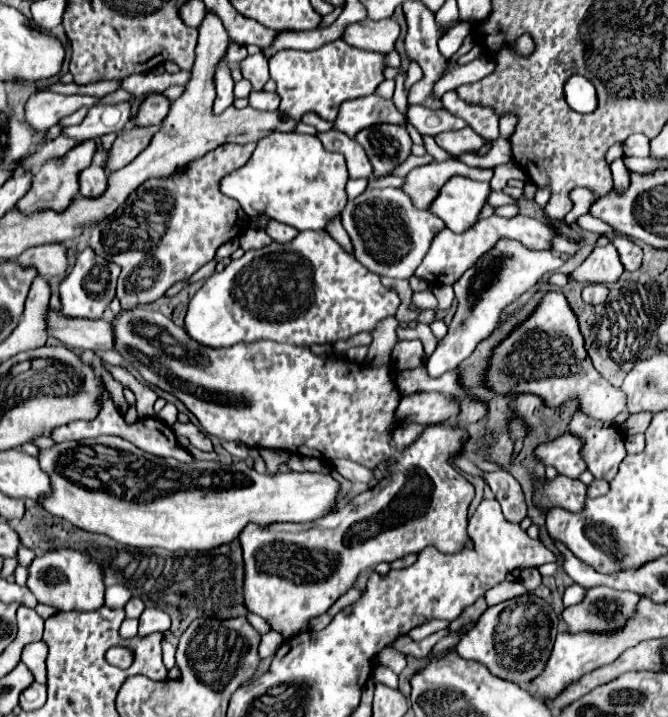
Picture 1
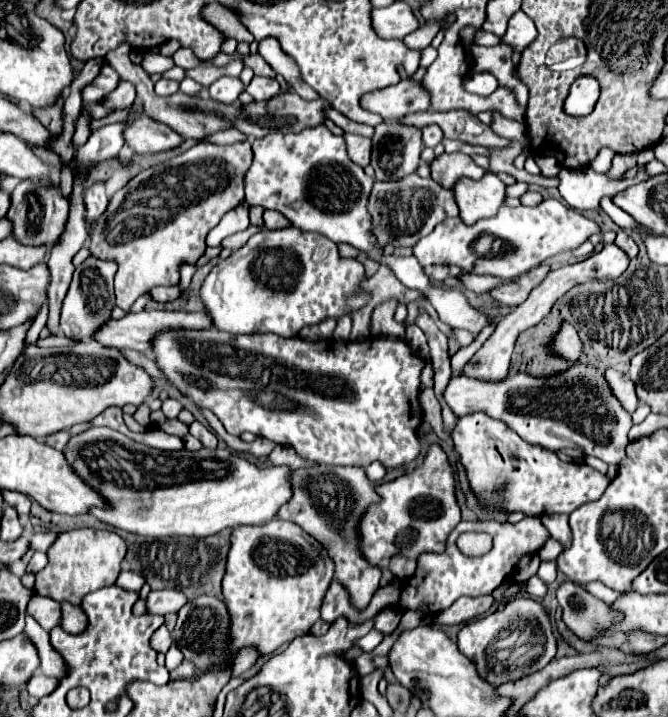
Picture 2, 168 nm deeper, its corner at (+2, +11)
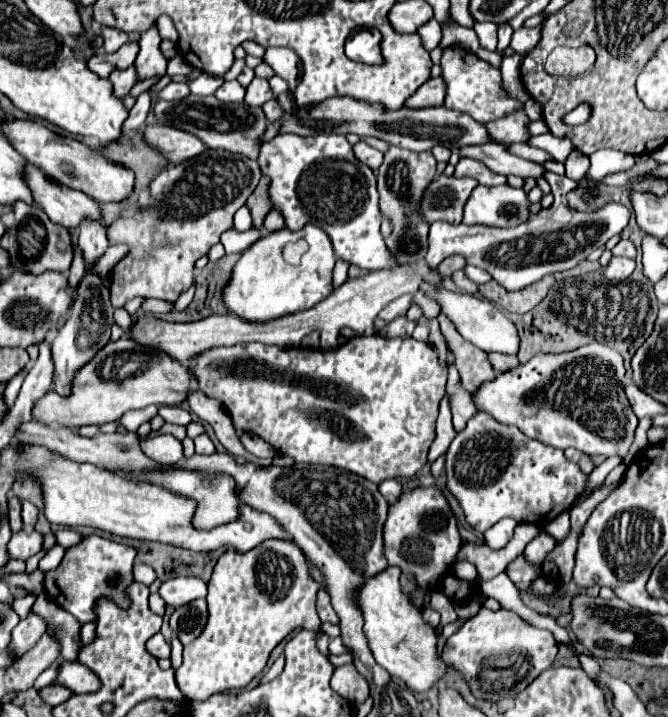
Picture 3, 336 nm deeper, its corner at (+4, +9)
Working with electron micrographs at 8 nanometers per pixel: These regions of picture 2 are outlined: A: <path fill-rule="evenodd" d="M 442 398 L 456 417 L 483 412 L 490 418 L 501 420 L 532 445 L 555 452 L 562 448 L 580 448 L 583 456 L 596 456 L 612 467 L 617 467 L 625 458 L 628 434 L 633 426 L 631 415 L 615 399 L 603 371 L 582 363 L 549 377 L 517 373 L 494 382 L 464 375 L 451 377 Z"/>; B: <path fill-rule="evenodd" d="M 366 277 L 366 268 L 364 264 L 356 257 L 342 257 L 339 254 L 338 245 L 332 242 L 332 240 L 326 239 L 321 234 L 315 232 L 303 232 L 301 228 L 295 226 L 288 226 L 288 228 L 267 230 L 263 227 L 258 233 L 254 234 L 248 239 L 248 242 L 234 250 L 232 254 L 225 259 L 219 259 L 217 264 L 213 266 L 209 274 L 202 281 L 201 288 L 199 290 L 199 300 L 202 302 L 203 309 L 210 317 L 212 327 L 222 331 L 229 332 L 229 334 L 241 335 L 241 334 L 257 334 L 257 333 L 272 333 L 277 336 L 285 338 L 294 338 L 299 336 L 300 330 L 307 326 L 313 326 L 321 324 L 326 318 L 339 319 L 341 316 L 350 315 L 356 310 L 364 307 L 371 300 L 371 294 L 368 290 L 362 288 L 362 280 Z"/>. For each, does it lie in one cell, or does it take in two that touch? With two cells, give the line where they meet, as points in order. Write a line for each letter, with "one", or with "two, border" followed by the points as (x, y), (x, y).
A: one
B: one

